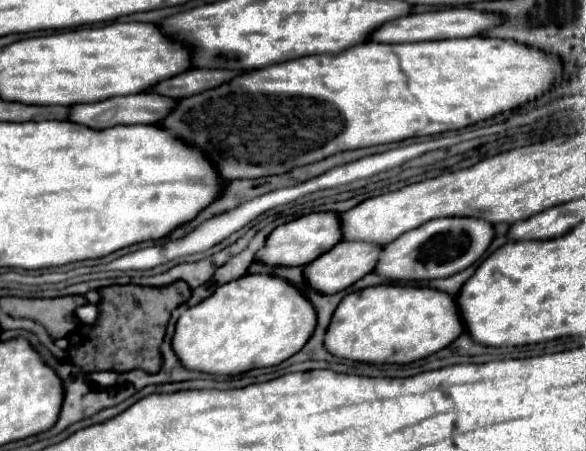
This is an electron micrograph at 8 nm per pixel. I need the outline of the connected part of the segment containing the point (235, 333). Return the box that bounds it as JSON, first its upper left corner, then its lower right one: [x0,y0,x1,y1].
[171,275,315,377]

